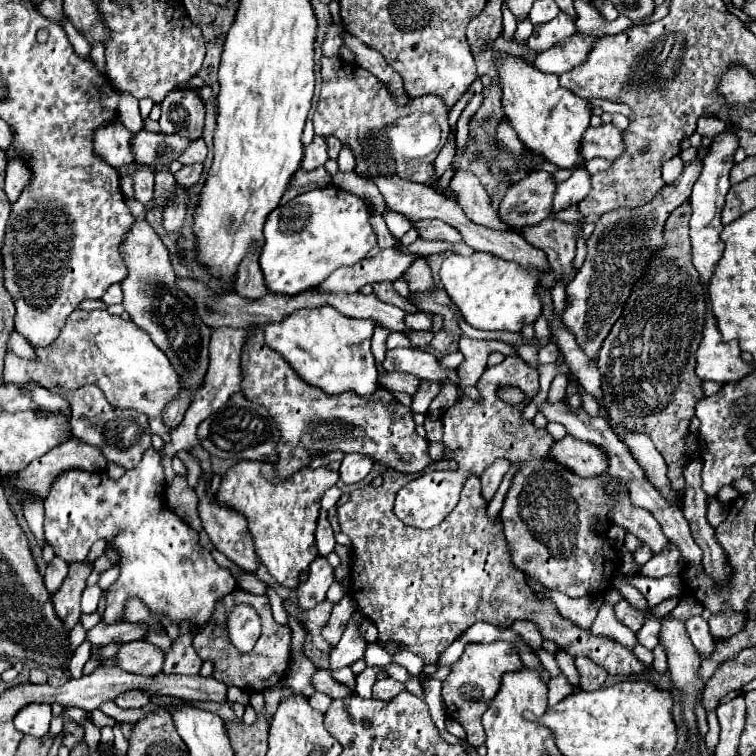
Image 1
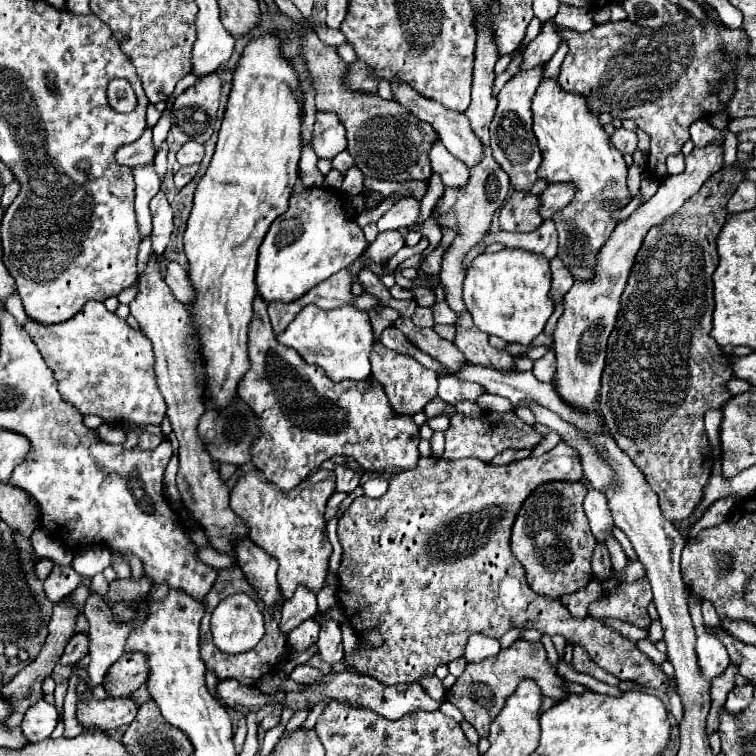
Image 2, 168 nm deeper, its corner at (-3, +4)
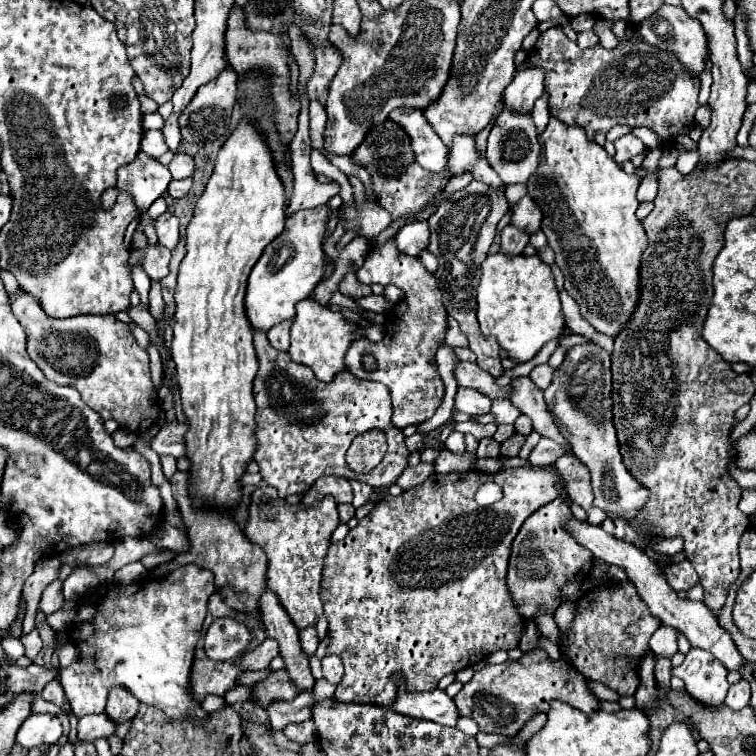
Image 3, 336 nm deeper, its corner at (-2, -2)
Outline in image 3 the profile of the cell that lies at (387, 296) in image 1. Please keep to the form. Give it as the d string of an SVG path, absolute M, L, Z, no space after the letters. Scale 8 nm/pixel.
M347 273L347 277L343 277L343 281L339 283L339 291L351 299L357 299L357 297L367 297L371 295L371 289L363 283L359 283L355 279L355 273Z

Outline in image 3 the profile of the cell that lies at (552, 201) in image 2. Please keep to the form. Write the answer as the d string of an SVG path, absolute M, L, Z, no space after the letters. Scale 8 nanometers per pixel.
M525 195L511 207L509 223L531 235L541 227L541 209L535 205L535 201L529 195Z

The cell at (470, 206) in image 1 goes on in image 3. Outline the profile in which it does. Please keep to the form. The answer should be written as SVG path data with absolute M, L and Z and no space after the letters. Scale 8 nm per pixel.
M397 107L389 113L389 119L399 123L399 127L409 135L415 161L421 167L429 171L441 171L445 167L447 147L443 145L443 141L439 141L437 133L431 129L421 109Z

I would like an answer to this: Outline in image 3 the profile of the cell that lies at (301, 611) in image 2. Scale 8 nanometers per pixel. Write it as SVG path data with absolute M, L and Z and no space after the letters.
M265 639L259 647L251 649L247 655L241 657L239 665L243 665L245 671L261 671L261 669L267 669L271 659L277 657L279 653L279 645L275 639Z

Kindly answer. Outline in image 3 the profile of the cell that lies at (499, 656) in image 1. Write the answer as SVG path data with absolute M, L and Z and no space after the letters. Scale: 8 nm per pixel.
M543 649L524 653L517 661L505 661L501 665L487 663L455 695L461 717L475 719L483 733L501 735L517 735L523 725L533 719L533 715L545 713L545 701L551 699L561 699L583 713L599 711L599 699L587 687L587 679L581 677L581 673L577 673L563 659L551 661Z

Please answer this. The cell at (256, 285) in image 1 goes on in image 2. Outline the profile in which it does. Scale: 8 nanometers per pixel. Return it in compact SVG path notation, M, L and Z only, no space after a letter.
M256 295L256 297L254 297L254 317L252 317L252 321L250 321L250 331L248 331L250 369L248 369L248 373L242 377L242 381L238 383L238 395L240 395L240 399L246 401L246 403L252 407L252 411L260 417L260 437L258 437L258 439L254 441L254 445L252 445L252 463L254 463L254 467L260 469L260 471L266 475L266 479L268 479L270 483L274 483L276 487L280 487L280 489L284 489L284 491L294 489L300 481L304 481L304 479L306 479L310 473L314 473L326 459L330 459L330 457L334 457L334 455L352 457L360 467L364 467L364 471L374 471L374 473L378 473L378 475L382 475L382 477L390 477L390 475L394 475L394 473L408 471L408 469L416 467L416 463L418 463L418 459L420 459L420 451L418 451L420 429L418 429L418 425L412 421L412 417L408 417L408 415L398 415L398 413L392 411L392 407L390 407L390 403L388 403L388 397L386 397L382 385L380 385L376 379L370 377L370 379L366 379L366 381L342 381L342 383L334 383L332 379L328 379L328 375L324 375L324 371L322 371L320 367L308 365L294 349L288 349L288 347L276 343L276 335L274 335L274 331L272 331L272 327L270 327L270 319L268 319L266 307L268 307L268 303L266 303L260 295Z

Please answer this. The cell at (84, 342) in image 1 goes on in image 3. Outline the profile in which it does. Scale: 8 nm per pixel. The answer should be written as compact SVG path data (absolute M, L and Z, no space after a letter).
M23 289L11 295L9 301L15 317L19 319L19 323L27 333L27 353L39 365L39 369L45 373L47 379L59 385L75 387L81 393L81 399L91 409L101 413L103 419L113 417L119 421L121 427L127 427L133 433L143 433L145 429L151 429L151 425L157 423L159 403L149 375L149 355L137 345L135 337L129 331L129 325L121 323L115 315L103 315L103 317L79 315L79 317L69 317L67 321L55 321L43 313L39 299L31 297Z

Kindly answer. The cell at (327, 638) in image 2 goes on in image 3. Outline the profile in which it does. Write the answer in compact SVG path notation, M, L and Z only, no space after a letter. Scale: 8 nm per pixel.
M327 655L323 659L323 677L333 683L333 685L339 685L339 681L343 679L343 663L339 657L333 657L333 655Z

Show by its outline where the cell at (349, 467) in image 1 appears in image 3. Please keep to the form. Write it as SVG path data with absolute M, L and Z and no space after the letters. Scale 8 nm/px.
M319 477L319 481L315 481L315 485L303 495L301 505L303 507L311 507L315 505L315 497L323 499L323 497L335 497L337 503L351 503L353 501L353 491L347 479L343 477Z

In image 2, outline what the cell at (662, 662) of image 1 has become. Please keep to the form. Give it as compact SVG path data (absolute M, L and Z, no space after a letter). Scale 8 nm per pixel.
M669 691L669 710L678 723L682 720L683 707L679 695L675 691Z

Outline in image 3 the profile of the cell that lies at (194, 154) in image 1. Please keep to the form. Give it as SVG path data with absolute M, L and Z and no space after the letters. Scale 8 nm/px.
M175 153L173 161L167 165L169 171L171 171L171 177L173 179L185 179L185 177L191 177L193 175L193 169L195 169L195 161L191 155L185 155L185 153Z

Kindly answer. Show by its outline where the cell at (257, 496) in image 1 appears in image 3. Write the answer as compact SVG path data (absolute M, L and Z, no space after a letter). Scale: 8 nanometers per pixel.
M269 485L259 487L253 493L245 535L251 539L251 543L259 545L267 553L267 585L279 597L281 607L287 611L299 631L317 625L319 617L323 615L323 605L319 599L323 559L331 545L331 535L339 523L337 503L333 497L325 497L319 505L303 509L301 505L289 505L277 495L277 489Z

